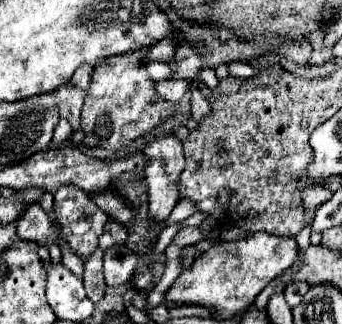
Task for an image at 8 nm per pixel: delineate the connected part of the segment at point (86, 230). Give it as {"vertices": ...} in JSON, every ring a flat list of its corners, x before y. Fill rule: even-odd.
{"vertices":[[61,186,55,192,53,208,65,240,85,260,97,248,109,216,79,186]]}

